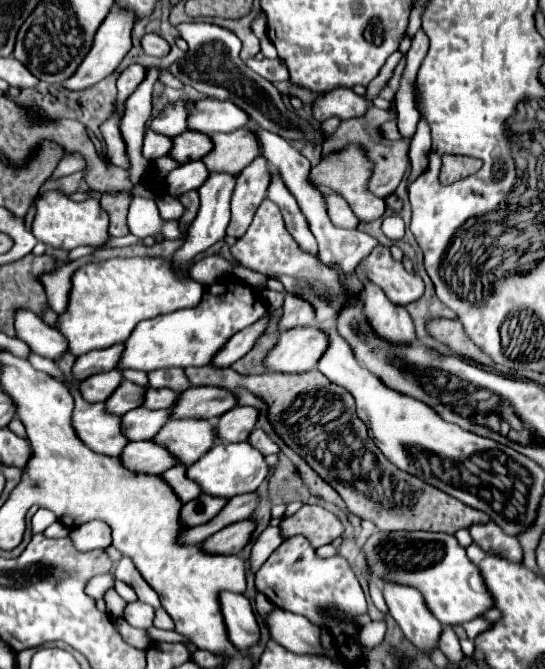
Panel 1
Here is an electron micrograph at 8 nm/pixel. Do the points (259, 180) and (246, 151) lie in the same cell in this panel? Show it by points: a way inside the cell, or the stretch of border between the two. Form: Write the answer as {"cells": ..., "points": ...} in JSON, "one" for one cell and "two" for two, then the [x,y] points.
{"cells":"two","points":[[237,175],[239,175],[247,166],[249,166],[249,164],[251,164],[251,162],[253,162],[255,158],[258,158],[261,155]]}

